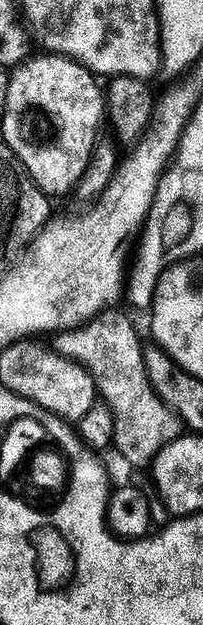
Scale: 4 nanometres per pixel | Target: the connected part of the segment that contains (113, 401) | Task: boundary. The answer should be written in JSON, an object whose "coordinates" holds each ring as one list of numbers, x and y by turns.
{"coordinates":[[103,312,73,330,59,333,56,346,93,376,101,399,110,407,114,417,113,449,122,453,124,461,149,467,160,451,183,433,184,422,163,404,162,397,152,388,142,355,143,343,138,342,133,324,122,314,110,313]]}

